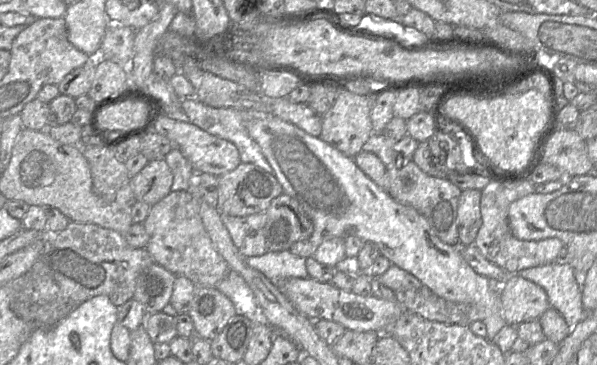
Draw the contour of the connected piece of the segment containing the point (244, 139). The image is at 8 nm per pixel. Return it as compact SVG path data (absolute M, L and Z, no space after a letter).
M187 97L187 99L183 99L182 109L187 115L188 121L192 124L198 126L209 134L232 142L239 151L242 163L252 163L266 172L274 173L260 146L251 138L248 132L249 122L265 117L271 113L254 110L238 110L234 108L216 108L204 104L196 97Z

